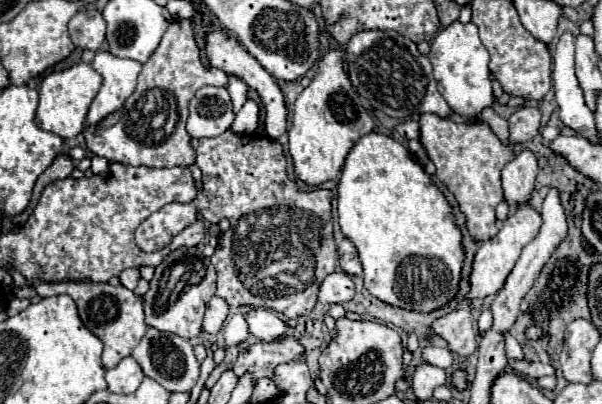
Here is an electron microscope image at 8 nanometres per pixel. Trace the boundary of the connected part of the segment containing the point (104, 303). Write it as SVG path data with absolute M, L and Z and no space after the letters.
M34 281L32 287L40 297L52 297L52 295L70 295L76 305L78 313L84 321L84 325L102 339L104 343L104 353L102 353L102 365L104 369L116 367L124 357L132 353L132 349L140 343L142 335L146 333L146 323L144 323L144 311L142 311L142 301L126 287L118 285L112 287L108 283L76 283L76 281L58 281L58 283L46 283L46 281Z

